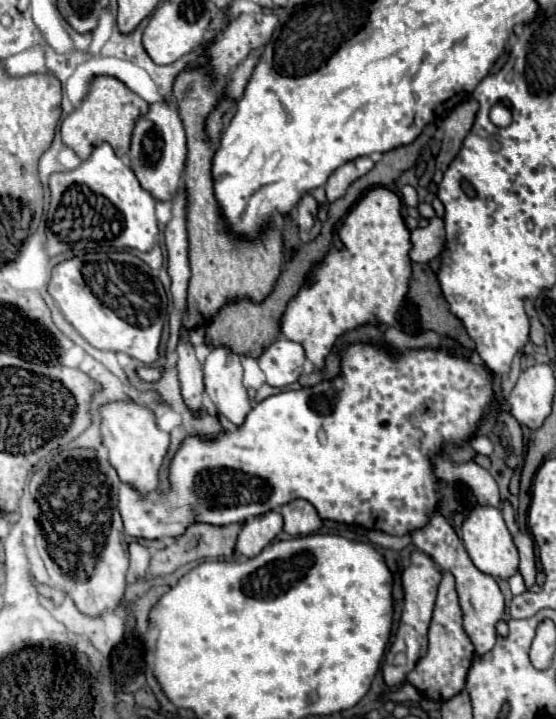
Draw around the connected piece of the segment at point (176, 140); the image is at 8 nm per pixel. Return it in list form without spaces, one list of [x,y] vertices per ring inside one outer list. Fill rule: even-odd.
[[[152,103],[150,111],[142,115],[132,133],[130,167],[138,177],[142,189],[146,189],[156,201],[170,201],[183,187],[183,175],[187,158],[187,141],[182,121],[174,109],[174,103]]]

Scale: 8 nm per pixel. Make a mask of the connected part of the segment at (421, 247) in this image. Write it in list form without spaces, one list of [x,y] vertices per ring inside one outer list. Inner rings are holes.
[[[440,217],[430,219],[428,227],[414,229],[410,235],[410,259],[416,263],[428,263],[444,249],[446,233],[444,233],[444,221]]]

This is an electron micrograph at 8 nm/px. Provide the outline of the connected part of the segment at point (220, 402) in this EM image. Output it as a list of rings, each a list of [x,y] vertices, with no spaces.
[[[226,347],[212,349],[204,361],[204,385],[218,415],[240,427],[252,409],[242,385],[240,357]]]

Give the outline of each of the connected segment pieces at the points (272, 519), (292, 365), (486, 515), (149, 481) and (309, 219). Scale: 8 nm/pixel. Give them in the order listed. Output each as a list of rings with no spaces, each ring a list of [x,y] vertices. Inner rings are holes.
[[[268,511],[264,515],[252,517],[244,523],[238,533],[236,549],[244,557],[256,557],[278,533],[282,531],[282,515],[278,511]]]
[[[276,339],[260,357],[258,365],[266,375],[270,387],[286,387],[298,381],[302,365],[306,361],[302,345],[290,339]]]
[[[476,507],[470,511],[462,525],[462,543],[472,559],[472,563],[486,575],[492,575],[494,579],[510,579],[518,573],[518,549],[514,545],[514,539],[504,523],[504,517],[500,509],[496,507]]]
[[[118,401],[102,407],[102,443],[108,449],[110,465],[116,469],[122,483],[130,485],[142,497],[154,493],[160,485],[160,467],[168,455],[170,435],[154,423],[152,411],[134,401]]]
[[[308,193],[306,197],[302,197],[302,201],[298,203],[296,207],[296,223],[300,229],[304,231],[310,231],[314,227],[314,221],[316,221],[316,213],[318,213],[318,203],[316,199]]]

